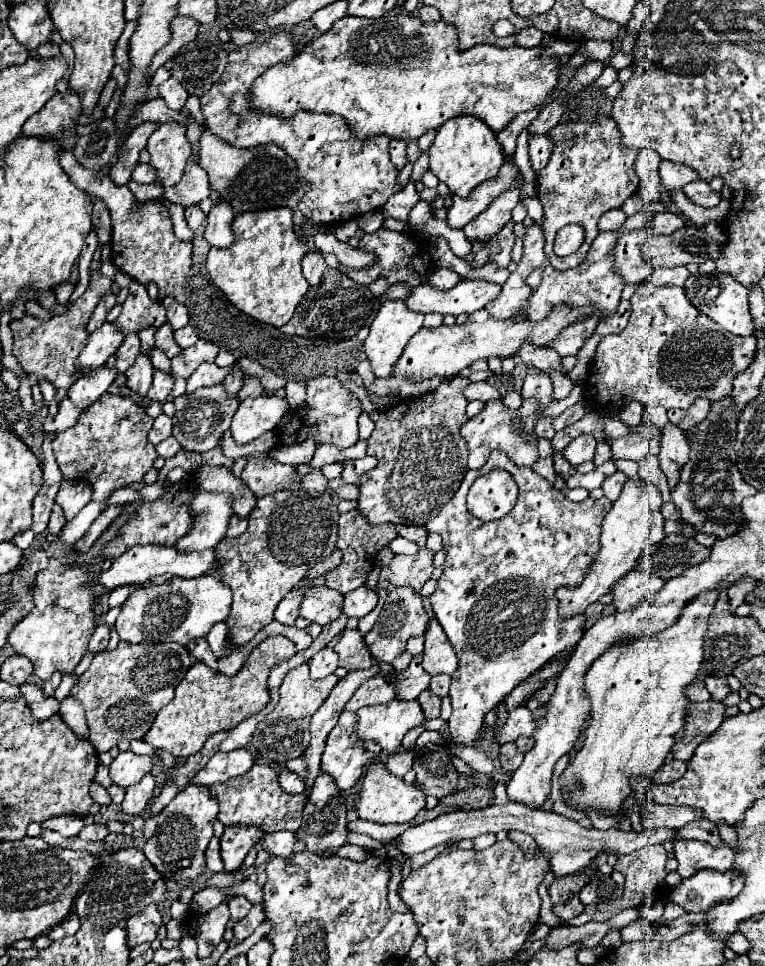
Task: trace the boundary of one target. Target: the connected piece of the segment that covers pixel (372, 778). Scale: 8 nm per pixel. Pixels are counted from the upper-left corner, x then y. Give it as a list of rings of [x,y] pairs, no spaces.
[[[375,761],[367,767],[363,785],[361,785],[361,799],[357,805],[357,813],[361,819],[375,821],[375,823],[407,823],[423,807],[425,807],[423,787],[417,787],[417,783],[413,783],[413,785],[405,783],[401,777],[389,773],[387,767],[379,761]]]

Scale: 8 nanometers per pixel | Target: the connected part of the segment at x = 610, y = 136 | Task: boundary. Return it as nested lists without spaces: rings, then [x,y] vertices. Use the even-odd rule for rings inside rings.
[[[599,117],[595,123],[567,121],[547,131],[547,137],[553,141],[553,153],[549,163],[537,171],[537,197],[543,205],[541,229],[545,233],[545,255],[555,269],[565,271],[577,267],[599,233],[599,217],[609,209],[621,207],[639,187],[639,177],[633,173],[637,151],[623,147],[617,133],[619,129],[611,117]],[[569,223],[577,223],[585,229],[585,241],[573,255],[557,257],[551,249],[555,233]]]

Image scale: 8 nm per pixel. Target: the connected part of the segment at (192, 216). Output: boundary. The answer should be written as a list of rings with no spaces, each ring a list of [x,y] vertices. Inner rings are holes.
[[[193,205],[193,207],[187,207],[187,209],[185,209],[185,219],[187,219],[189,229],[195,231],[195,229],[199,229],[199,227],[203,225],[205,213],[201,213],[201,211],[197,209],[197,205]]]

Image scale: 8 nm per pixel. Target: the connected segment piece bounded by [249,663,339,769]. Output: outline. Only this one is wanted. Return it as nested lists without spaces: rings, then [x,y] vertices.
[[[307,663],[297,665],[295,669],[291,669],[281,687],[279,687],[279,703],[273,709],[273,713],[269,713],[255,729],[253,739],[249,743],[249,751],[253,751],[253,755],[257,755],[257,761],[267,763],[275,769],[285,767],[283,763],[287,759],[295,759],[299,755],[303,755],[303,751],[309,745],[309,721],[311,715],[319,709],[319,705],[327,699],[329,691],[335,687],[335,683],[339,681],[337,675],[327,675],[325,679],[311,679],[309,677],[309,667]]]

